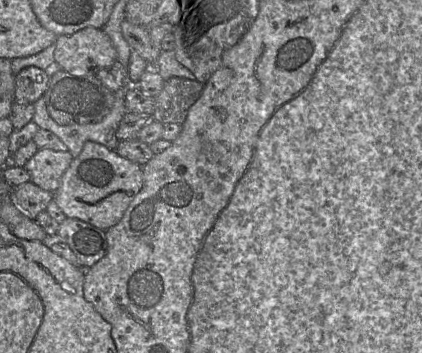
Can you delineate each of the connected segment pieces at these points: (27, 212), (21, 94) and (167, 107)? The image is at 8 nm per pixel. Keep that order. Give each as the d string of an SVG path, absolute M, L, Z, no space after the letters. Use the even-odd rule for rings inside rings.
M25 182L11 187L9 198L26 217L35 220L54 200L54 193L45 191L31 182Z
M27 66L15 74L13 99L18 102L34 103L47 90L49 75L46 71Z
M170 77L164 80L163 88L154 98L152 119L162 124L179 124L185 121L189 108L199 98L204 84L196 79Z

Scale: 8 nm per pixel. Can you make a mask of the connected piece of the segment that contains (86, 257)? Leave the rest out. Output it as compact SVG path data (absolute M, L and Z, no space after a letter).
M65 218L57 235L69 245L81 269L89 269L106 254L106 231L75 218Z

